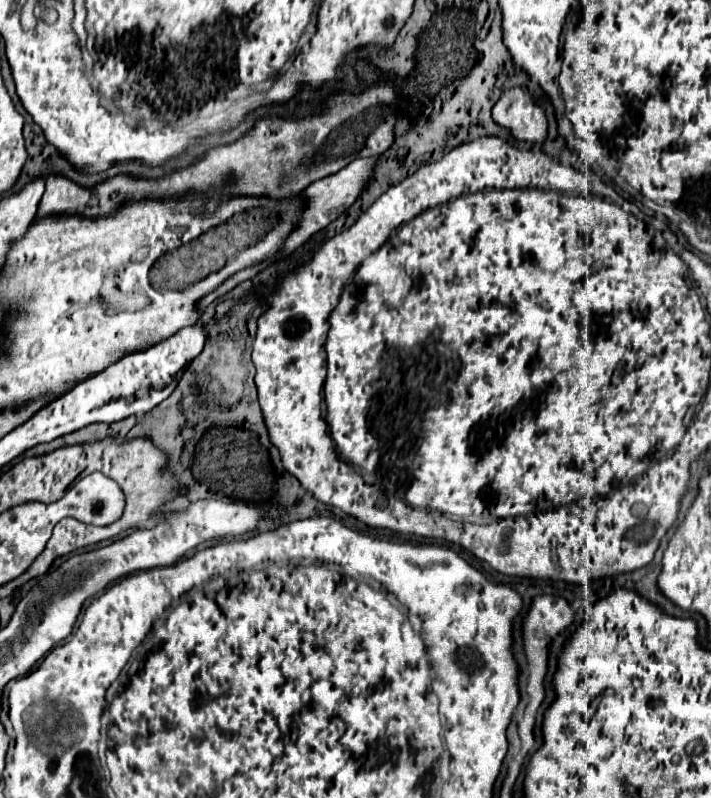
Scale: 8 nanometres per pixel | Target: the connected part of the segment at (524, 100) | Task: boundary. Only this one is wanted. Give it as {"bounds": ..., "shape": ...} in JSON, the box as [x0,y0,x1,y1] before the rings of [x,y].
{"bounds":[493,87,547,145],"shape":[[[523,87],[509,89],[501,101],[493,107],[493,121],[523,141],[541,145],[547,139],[547,119],[541,107],[537,107]]]}

